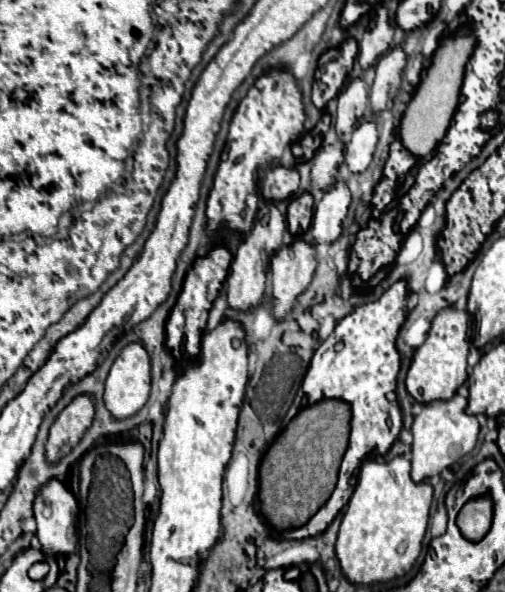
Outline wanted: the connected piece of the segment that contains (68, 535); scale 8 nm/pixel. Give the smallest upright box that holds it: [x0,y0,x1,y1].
[34,478,78,556]

